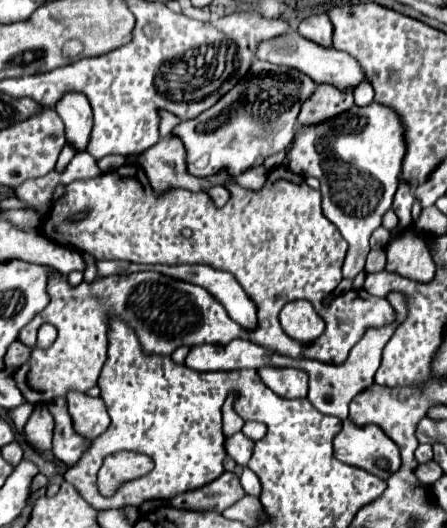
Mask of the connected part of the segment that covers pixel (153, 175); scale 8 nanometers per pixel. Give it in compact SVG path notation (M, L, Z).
M175 136L161 138L157 146L151 146L137 156L139 166L145 170L151 188L159 194L171 188L185 188L191 192L201 192L203 188L223 184L229 180L229 174L215 174L211 178L195 178L187 174L185 168L185 148L181 146L181 140Z

